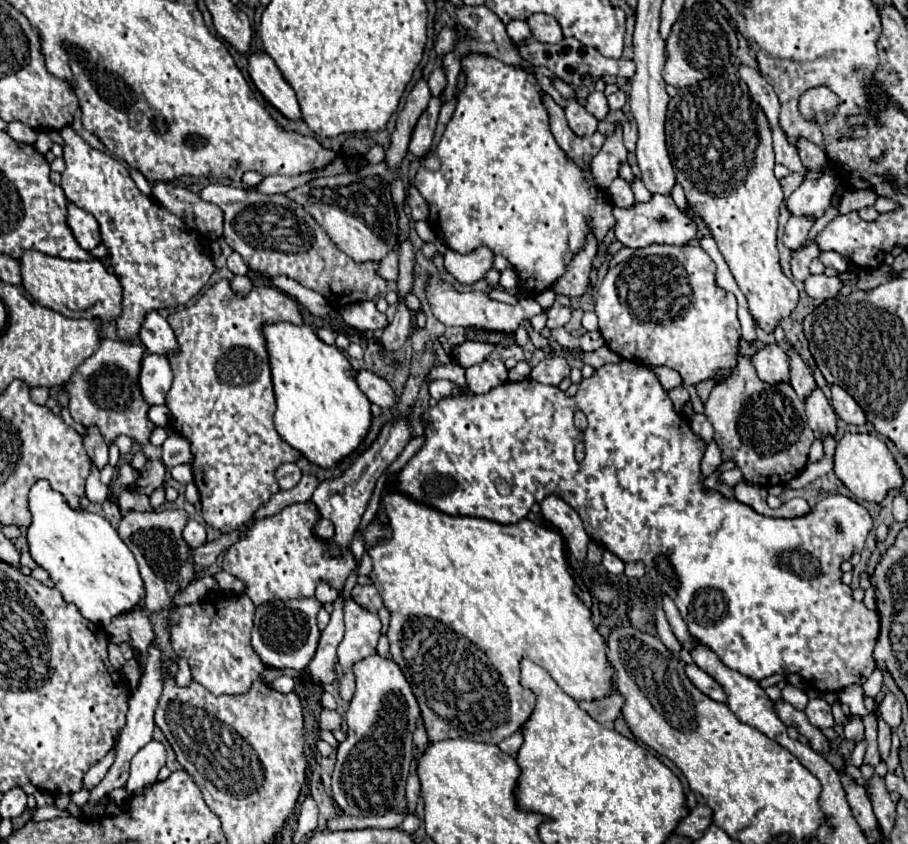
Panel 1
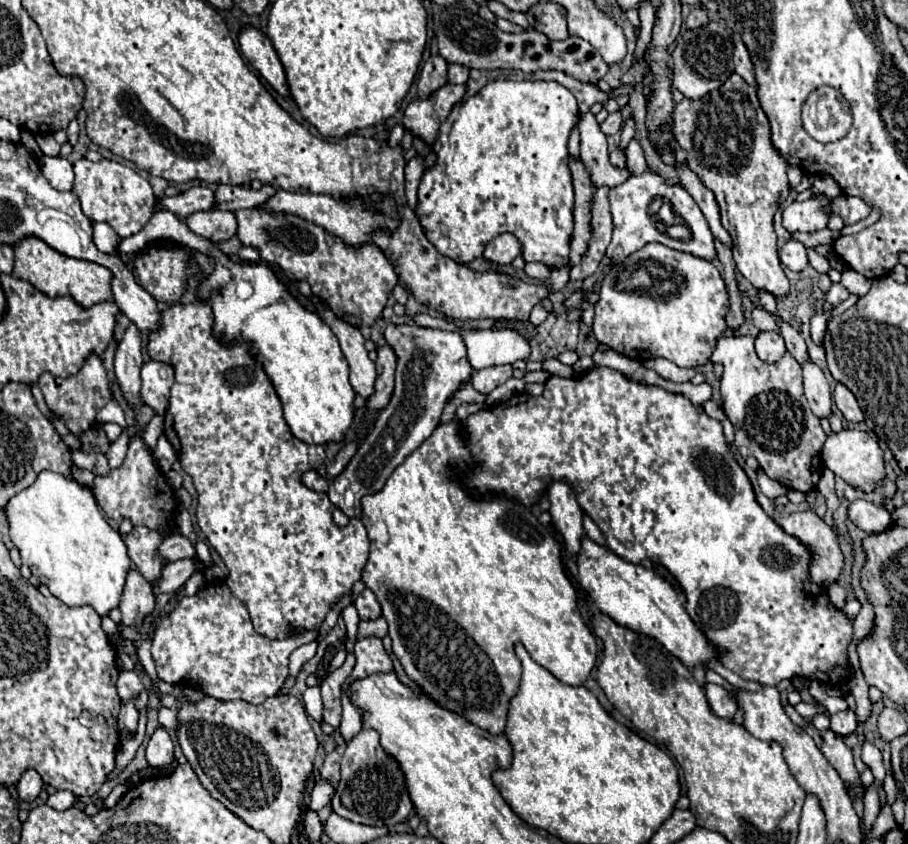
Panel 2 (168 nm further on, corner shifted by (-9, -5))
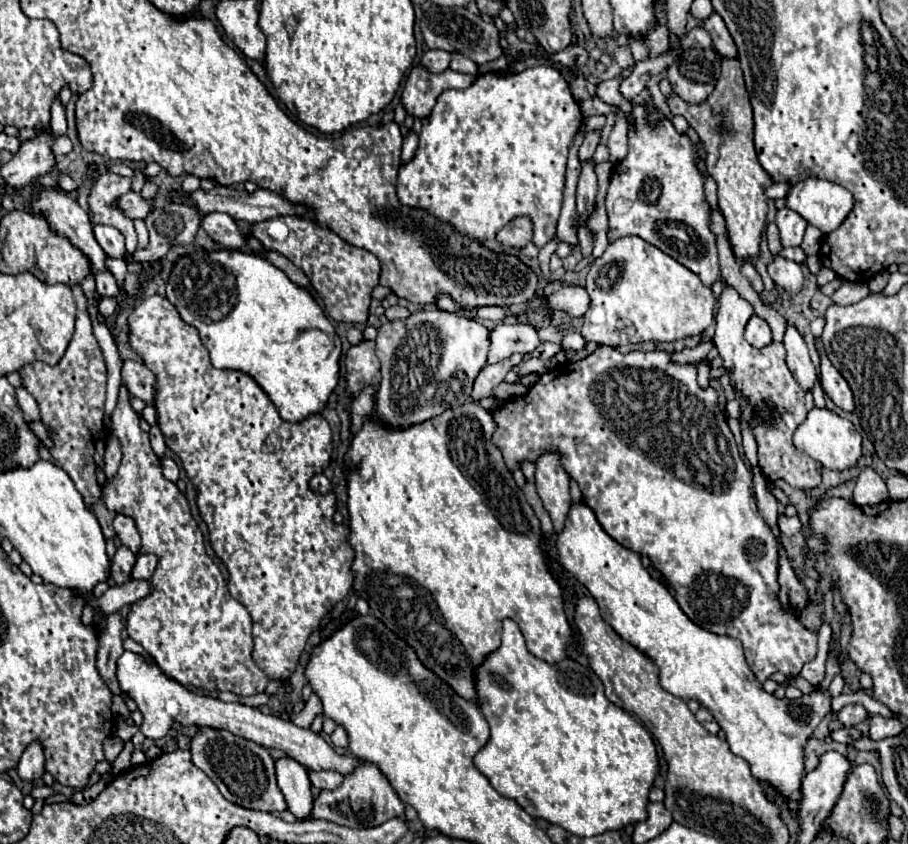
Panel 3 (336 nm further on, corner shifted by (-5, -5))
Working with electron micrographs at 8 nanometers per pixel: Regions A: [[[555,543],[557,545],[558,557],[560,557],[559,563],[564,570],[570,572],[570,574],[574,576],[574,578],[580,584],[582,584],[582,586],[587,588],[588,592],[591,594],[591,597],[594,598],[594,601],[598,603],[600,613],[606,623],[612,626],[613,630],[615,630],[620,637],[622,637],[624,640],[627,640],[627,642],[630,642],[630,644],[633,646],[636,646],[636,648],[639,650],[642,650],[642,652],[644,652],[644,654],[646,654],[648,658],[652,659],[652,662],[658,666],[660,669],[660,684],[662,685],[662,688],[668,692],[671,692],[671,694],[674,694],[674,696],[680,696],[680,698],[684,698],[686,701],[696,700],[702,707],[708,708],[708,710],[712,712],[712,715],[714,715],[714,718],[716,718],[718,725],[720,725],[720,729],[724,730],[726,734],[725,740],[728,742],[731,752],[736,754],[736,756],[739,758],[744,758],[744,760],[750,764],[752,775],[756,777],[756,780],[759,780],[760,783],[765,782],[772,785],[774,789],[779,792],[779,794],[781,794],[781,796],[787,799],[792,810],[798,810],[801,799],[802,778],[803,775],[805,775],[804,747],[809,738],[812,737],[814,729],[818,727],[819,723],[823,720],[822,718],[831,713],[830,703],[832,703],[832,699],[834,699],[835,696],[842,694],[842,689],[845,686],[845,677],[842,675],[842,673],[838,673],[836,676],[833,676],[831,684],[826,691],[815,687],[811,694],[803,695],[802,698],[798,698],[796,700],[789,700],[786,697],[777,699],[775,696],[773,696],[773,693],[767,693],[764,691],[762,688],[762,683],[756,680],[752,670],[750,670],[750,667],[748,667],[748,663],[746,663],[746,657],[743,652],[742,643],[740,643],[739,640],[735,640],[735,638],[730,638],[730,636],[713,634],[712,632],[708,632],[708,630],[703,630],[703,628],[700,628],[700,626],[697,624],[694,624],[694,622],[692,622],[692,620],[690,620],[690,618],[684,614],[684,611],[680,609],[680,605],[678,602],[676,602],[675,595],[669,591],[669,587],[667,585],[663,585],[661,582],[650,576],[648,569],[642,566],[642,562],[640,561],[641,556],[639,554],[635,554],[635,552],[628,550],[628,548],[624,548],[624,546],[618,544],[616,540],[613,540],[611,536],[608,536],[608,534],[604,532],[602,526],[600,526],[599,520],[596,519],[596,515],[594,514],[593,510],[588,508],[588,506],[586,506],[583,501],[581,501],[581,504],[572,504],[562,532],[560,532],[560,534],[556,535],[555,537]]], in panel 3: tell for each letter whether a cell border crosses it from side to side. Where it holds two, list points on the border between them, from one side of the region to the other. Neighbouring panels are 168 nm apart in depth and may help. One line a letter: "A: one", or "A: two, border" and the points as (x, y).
A: one

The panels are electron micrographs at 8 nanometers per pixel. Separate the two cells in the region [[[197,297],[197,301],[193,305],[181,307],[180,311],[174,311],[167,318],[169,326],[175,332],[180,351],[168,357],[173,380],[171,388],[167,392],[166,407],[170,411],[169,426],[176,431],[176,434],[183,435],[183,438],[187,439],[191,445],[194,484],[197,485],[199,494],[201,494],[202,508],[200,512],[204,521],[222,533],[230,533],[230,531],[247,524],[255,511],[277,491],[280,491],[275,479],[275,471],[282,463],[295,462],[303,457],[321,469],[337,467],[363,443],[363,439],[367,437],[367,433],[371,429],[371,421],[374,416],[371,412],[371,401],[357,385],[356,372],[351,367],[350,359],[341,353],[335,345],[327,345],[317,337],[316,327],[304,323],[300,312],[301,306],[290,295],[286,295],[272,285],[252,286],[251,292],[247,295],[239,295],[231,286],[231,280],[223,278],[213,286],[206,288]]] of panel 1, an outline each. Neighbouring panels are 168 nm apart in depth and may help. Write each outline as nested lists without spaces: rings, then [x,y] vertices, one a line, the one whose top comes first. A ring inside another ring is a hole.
[[[221,279],[217,281],[213,286],[206,288],[197,296],[197,301],[189,307],[181,307],[180,311],[174,311],[171,313],[167,322],[169,326],[173,328],[175,332],[175,338],[180,345],[179,353],[168,357],[172,369],[173,380],[169,392],[166,397],[166,407],[170,411],[169,426],[172,430],[176,431],[176,434],[183,435],[184,439],[191,445],[192,452],[192,471],[194,475],[194,484],[197,485],[199,494],[201,494],[200,504],[202,505],[201,513],[204,521],[210,527],[217,529],[222,533],[230,533],[234,529],[247,524],[251,520],[255,511],[259,509],[263,503],[266,503],[280,488],[277,486],[277,480],[275,479],[275,471],[282,463],[295,462],[301,456],[293,447],[283,441],[283,438],[277,433],[277,429],[274,427],[274,413],[276,410],[276,399],[273,386],[273,380],[271,375],[271,364],[269,361],[269,355],[267,352],[267,340],[264,339],[264,328],[271,324],[278,324],[281,322],[294,323],[295,325],[304,325],[304,319],[301,315],[301,306],[291,298],[290,295],[286,295],[283,291],[276,289],[275,286],[252,286],[251,292],[247,295],[239,295],[233,286],[231,286],[231,280]]]
[[[281,322],[264,328],[276,399],[274,427],[283,441],[309,463],[321,469],[333,469],[363,443],[374,416],[371,412],[371,401],[357,385],[356,372],[351,367],[350,359],[335,345],[327,345],[319,339],[315,331],[314,325],[305,323],[299,326]]]

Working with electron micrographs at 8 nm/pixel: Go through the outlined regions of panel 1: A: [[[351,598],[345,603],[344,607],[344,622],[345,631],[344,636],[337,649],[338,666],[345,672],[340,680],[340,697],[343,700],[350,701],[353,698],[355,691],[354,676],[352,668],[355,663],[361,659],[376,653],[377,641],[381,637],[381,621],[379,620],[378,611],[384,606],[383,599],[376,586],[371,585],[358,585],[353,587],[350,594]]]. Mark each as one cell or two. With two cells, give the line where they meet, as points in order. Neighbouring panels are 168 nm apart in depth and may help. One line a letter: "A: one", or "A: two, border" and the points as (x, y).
A: two, border (350, 599), (364, 606), (377, 613)

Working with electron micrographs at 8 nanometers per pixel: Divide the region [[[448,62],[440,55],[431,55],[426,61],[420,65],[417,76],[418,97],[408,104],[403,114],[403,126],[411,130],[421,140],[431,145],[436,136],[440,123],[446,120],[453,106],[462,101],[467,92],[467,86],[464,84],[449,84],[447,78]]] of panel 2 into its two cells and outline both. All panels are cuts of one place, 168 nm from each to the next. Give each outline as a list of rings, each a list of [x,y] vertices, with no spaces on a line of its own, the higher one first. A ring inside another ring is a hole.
[[[431,55],[420,65],[417,76],[418,97],[428,98],[433,92],[448,83],[448,62],[440,55]]]
[[[446,83],[428,98],[417,97],[403,114],[403,126],[431,145],[438,136],[440,123],[446,120],[453,106],[462,101],[466,92],[464,84]]]

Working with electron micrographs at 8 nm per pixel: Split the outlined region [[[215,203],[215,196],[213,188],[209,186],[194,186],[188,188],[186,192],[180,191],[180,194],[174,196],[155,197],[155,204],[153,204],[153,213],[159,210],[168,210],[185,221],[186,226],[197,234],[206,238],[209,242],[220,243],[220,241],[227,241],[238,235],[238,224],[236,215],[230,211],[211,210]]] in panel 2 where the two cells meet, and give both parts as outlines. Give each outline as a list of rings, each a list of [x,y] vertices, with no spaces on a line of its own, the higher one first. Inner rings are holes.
[[[194,186],[188,188],[186,192],[180,191],[180,194],[174,196],[155,197],[153,204],[153,213],[159,210],[168,210],[185,220],[192,213],[211,209],[215,203],[213,188],[209,186]]]
[[[205,209],[192,213],[184,221],[194,234],[215,244],[238,235],[236,215],[230,211]]]

